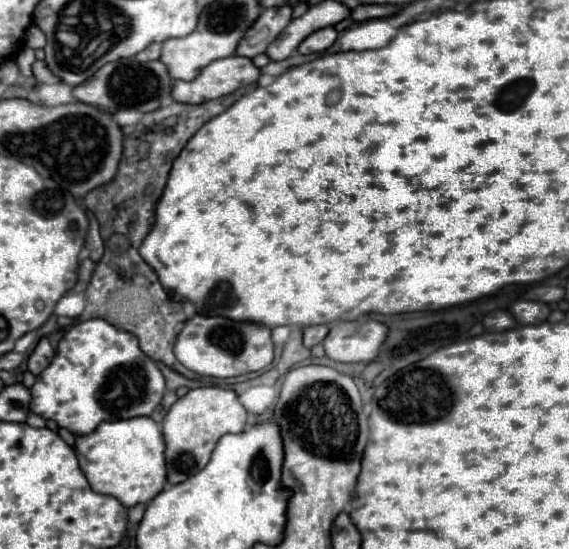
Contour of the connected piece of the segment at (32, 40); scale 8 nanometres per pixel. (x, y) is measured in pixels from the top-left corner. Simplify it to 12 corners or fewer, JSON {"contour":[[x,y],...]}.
{"contour":[[29,26],[25,44],[33,50],[47,44],[39,26]]}

